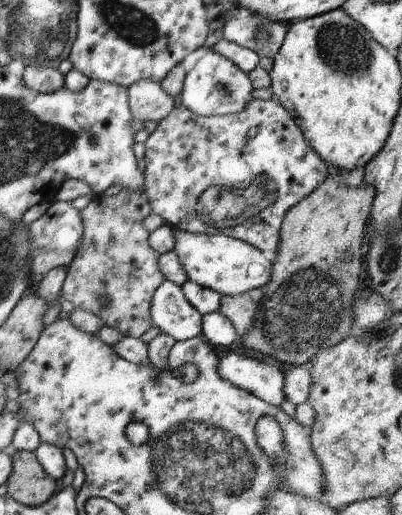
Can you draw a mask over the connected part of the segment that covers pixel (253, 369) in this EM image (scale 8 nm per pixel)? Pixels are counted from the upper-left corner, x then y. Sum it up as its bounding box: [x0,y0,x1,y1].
[219,353,288,408]

